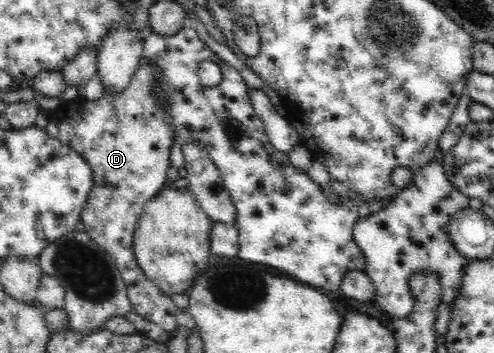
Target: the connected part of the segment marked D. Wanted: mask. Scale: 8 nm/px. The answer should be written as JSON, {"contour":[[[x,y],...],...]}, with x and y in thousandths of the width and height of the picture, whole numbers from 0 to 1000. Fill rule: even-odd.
{"contour":[[[287,173],[273,212],[267,215],[259,252],[251,252],[243,266],[211,261],[209,275],[198,286],[178,286],[158,275],[144,289],[128,292],[117,312],[95,317],[95,351],[87,365],[97,385],[121,397],[126,408],[154,428],[162,445],[170,445],[182,467],[186,535],[170,578],[164,629],[180,674],[233,737],[233,751],[255,807],[255,839],[263,853],[265,881],[298,909],[316,915],[330,938],[352,955],[366,932],[358,912],[362,878],[344,841],[332,836],[310,799],[300,793],[275,739],[269,691],[269,663],[291,584],[316,558],[324,535],[344,521],[336,482],[344,470],[340,431],[344,414],[352,408],[352,371],[344,337],[320,303],[324,286],[308,252],[308,221],[312,221],[312,195]]]}

